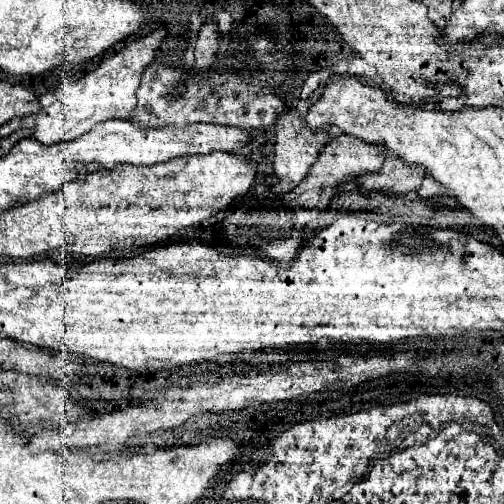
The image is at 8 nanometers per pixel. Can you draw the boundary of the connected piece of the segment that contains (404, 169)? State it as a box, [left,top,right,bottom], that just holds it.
[360,157,428,195]

